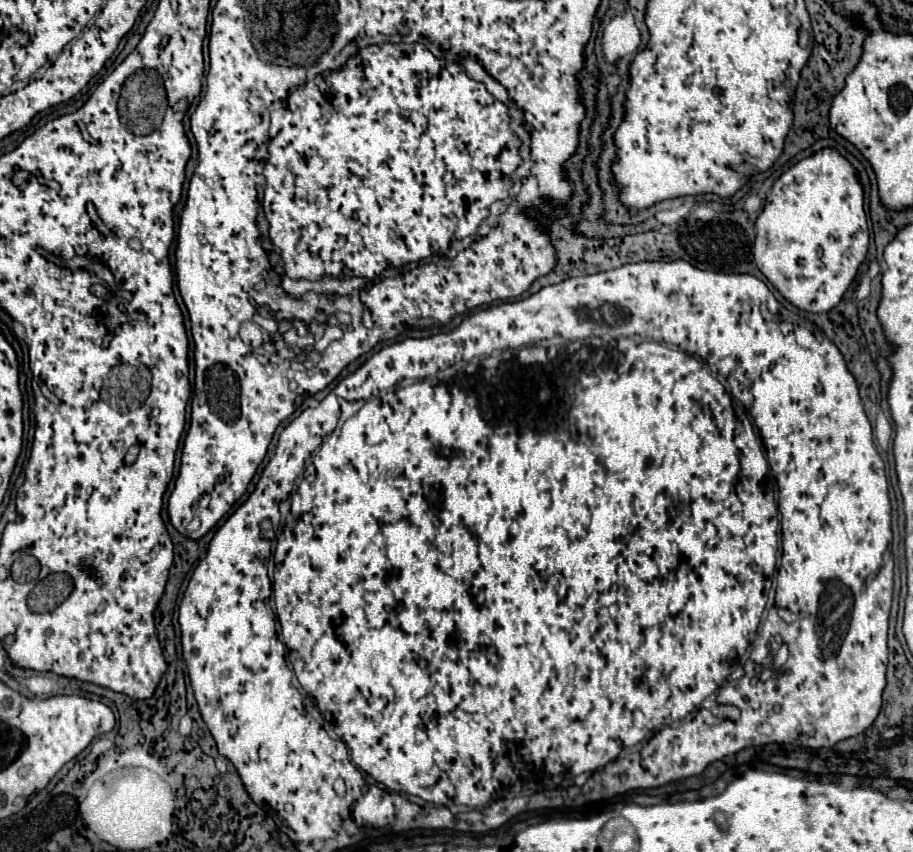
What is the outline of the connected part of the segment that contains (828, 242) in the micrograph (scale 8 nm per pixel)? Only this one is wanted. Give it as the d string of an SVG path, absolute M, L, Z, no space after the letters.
M822 150L784 172L755 227L752 251L760 272L790 304L806 312L828 312L840 302L870 242L862 186L850 162L836 150Z

